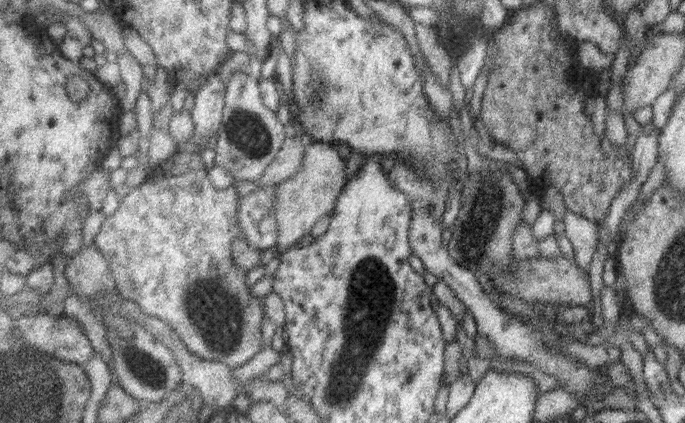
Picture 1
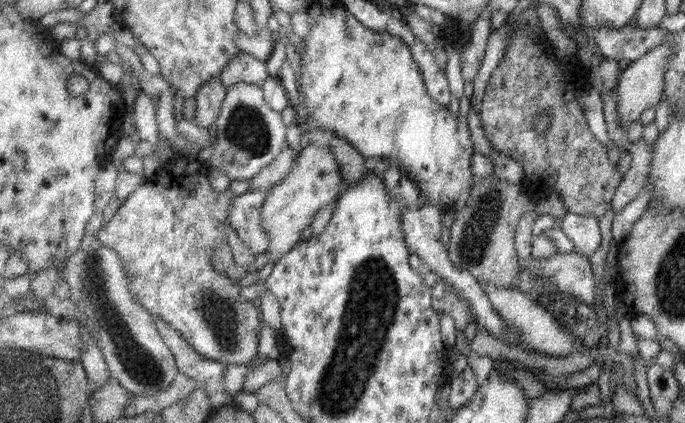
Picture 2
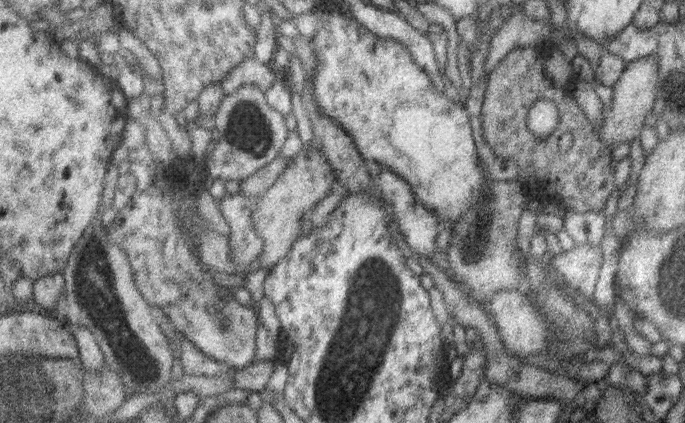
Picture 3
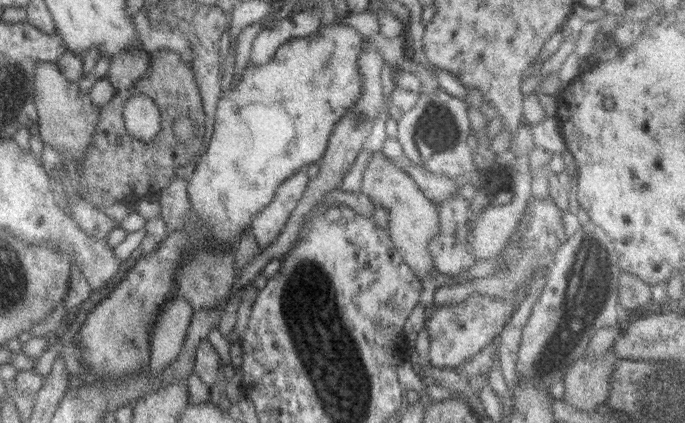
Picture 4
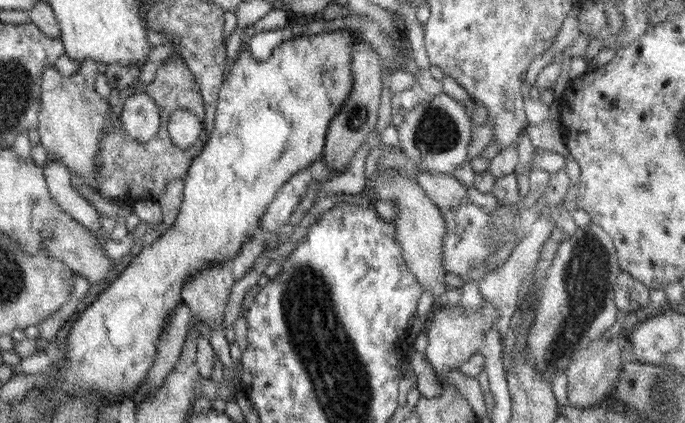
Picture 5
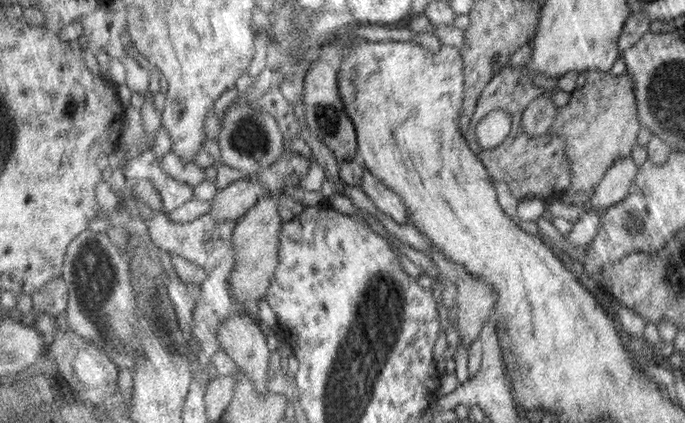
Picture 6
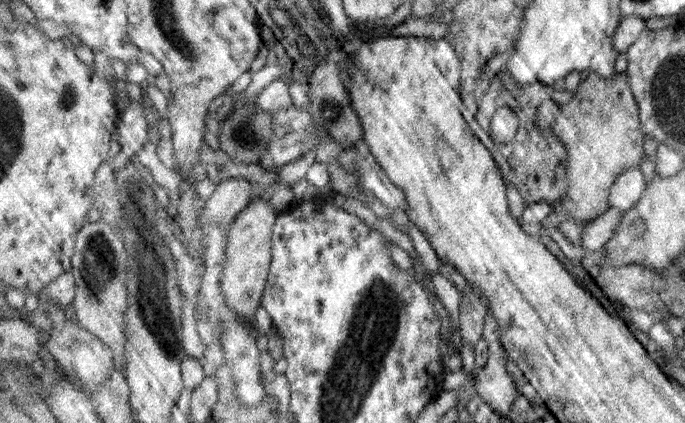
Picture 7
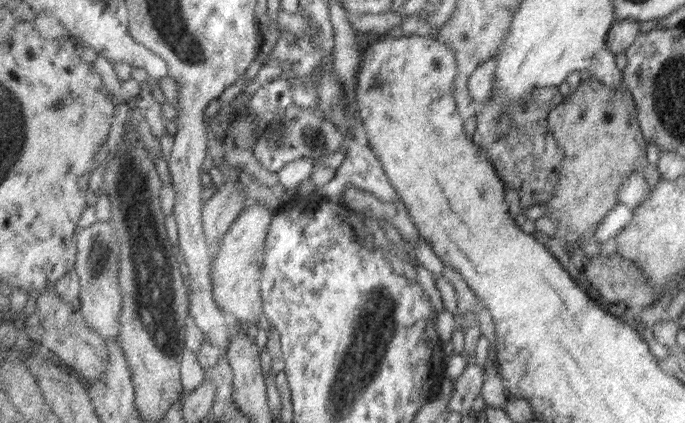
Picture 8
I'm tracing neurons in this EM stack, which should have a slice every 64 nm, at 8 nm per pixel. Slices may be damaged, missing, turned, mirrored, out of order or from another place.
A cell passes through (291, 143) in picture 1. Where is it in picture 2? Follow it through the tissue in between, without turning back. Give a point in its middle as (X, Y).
(282, 166)

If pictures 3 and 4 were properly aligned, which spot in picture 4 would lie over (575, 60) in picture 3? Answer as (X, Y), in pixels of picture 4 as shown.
(109, 60)

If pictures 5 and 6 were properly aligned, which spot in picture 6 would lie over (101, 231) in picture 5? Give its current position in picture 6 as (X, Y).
(579, 224)

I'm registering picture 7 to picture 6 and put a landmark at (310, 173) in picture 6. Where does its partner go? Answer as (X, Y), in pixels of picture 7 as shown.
(311, 169)

